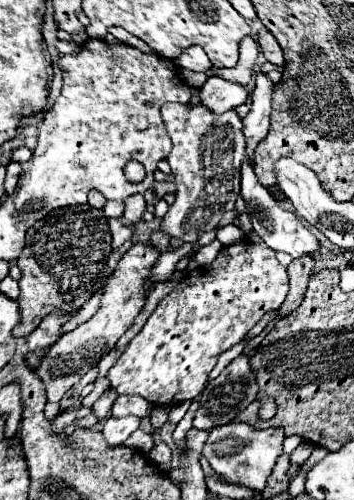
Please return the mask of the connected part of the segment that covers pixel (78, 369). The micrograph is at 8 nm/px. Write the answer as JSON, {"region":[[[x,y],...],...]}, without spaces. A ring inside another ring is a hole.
{"region":[[[135,243],[117,263],[117,269],[109,277],[107,285],[103,287],[103,299],[99,311],[85,323],[81,323],[77,329],[65,333],[59,341],[55,341],[45,355],[41,357],[39,365],[33,369],[33,373],[41,379],[45,385],[47,393],[47,407],[45,415],[53,419],[59,413],[59,399],[67,389],[71,389],[91,367],[99,363],[103,355],[107,355],[117,339],[131,327],[133,319],[139,315],[143,303],[145,303],[145,293],[143,293],[143,279],[151,273],[151,267],[155,265],[159,253],[153,249],[149,243]]]}

